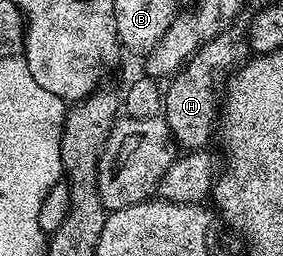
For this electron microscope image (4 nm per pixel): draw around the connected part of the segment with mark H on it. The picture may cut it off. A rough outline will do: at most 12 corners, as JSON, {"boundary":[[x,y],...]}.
{"boundary":[[233,28],[185,61],[163,91],[162,117],[181,151],[218,130],[216,73],[250,54]]}

